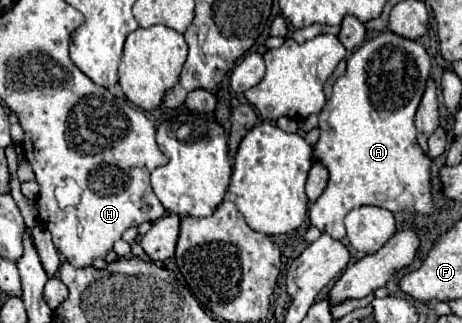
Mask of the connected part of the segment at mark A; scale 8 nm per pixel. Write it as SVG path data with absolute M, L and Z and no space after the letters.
M383 31L377 37L365 41L347 61L347 71L333 85L333 95L325 109L319 113L319 141L313 147L313 159L329 169L329 185L323 195L311 205L311 225L321 233L329 233L333 239L345 237L343 217L353 207L377 205L393 213L406 211L427 215L431 205L431 159L421 151L415 137L415 111L425 93L425 85L431 73L431 59L419 41L405 39L393 31Z

